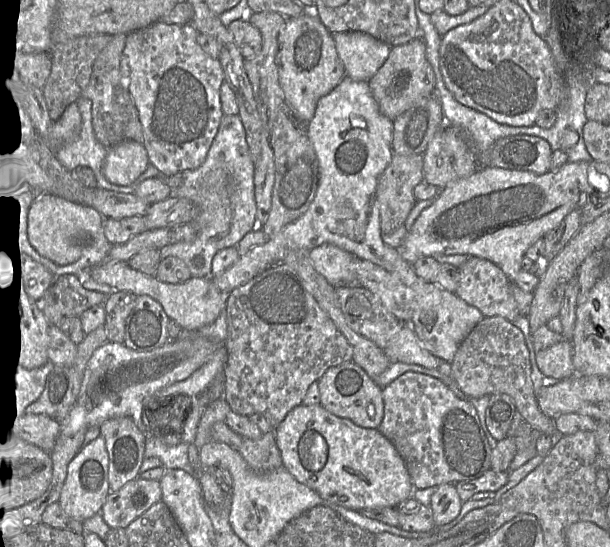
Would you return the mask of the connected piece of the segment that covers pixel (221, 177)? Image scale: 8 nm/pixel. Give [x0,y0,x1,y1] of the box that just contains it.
[159,115,257,278]

